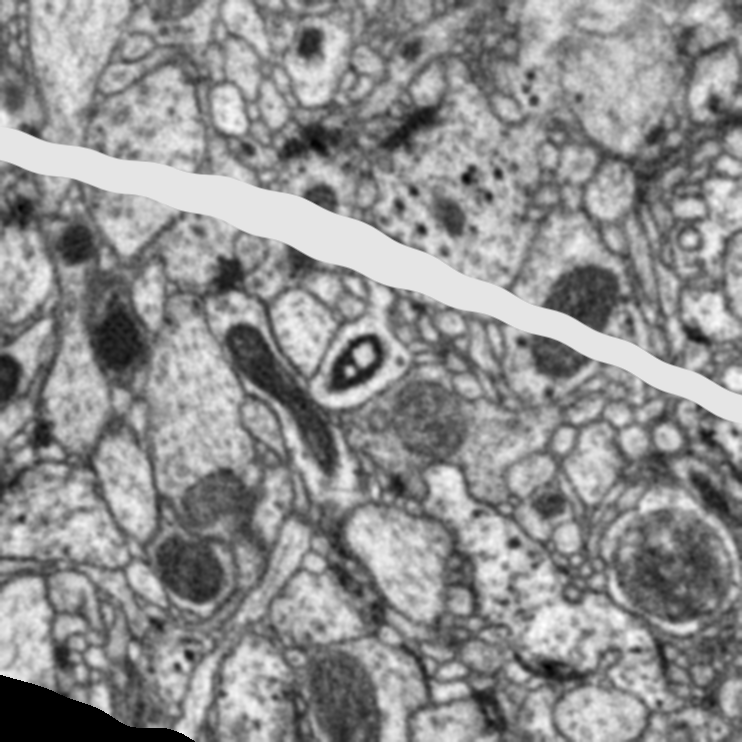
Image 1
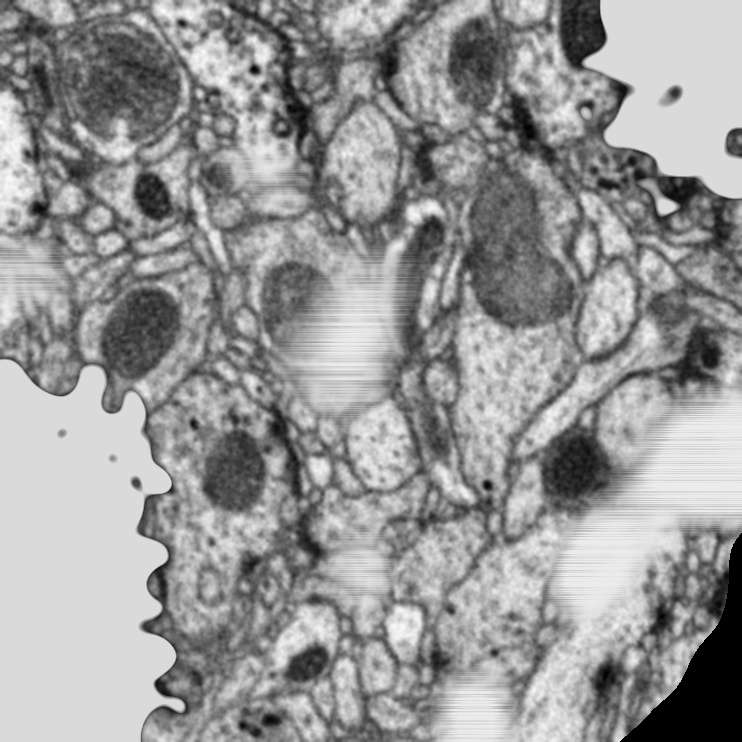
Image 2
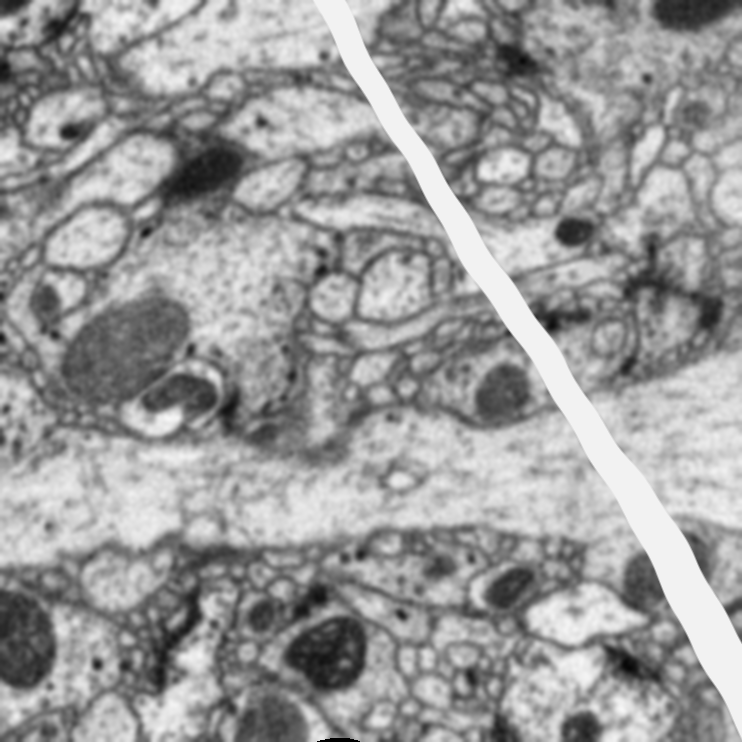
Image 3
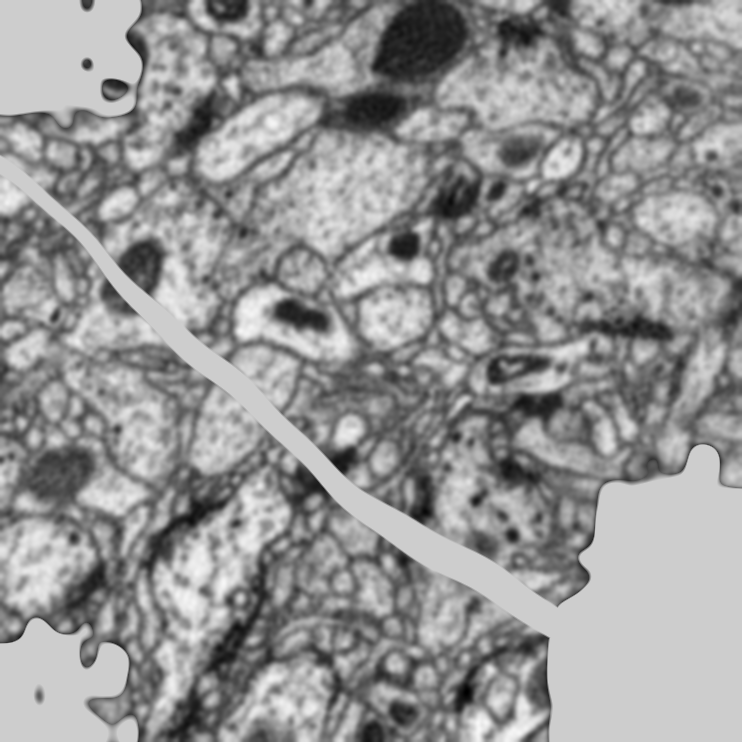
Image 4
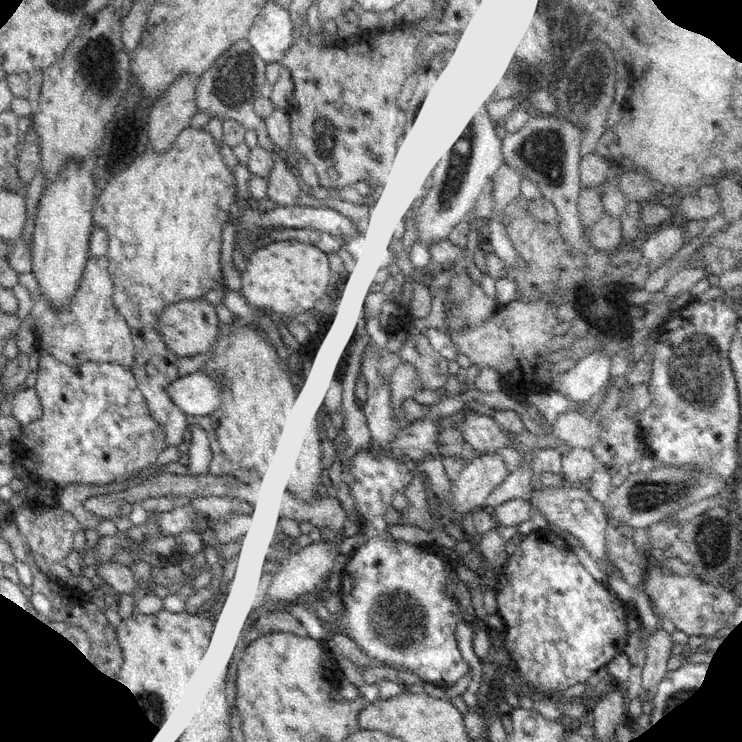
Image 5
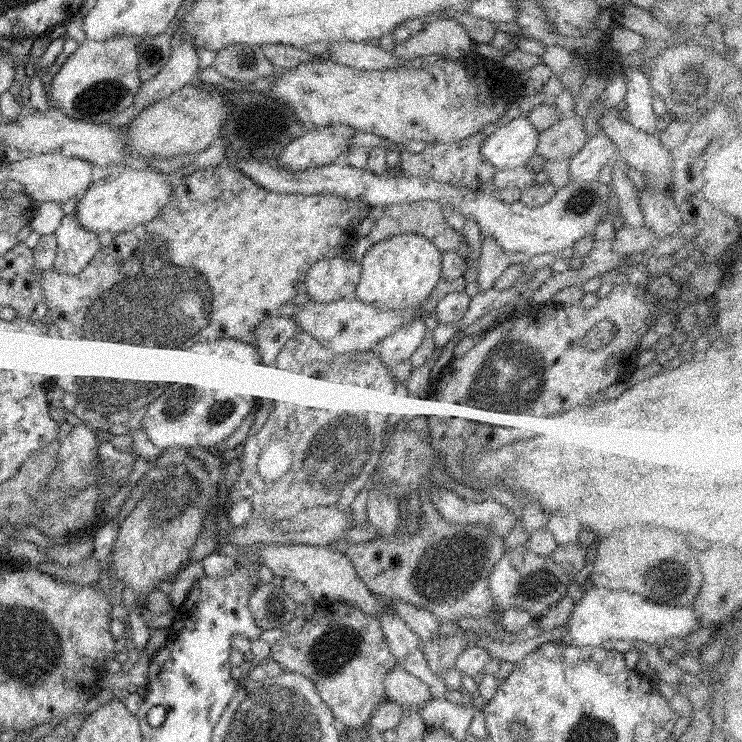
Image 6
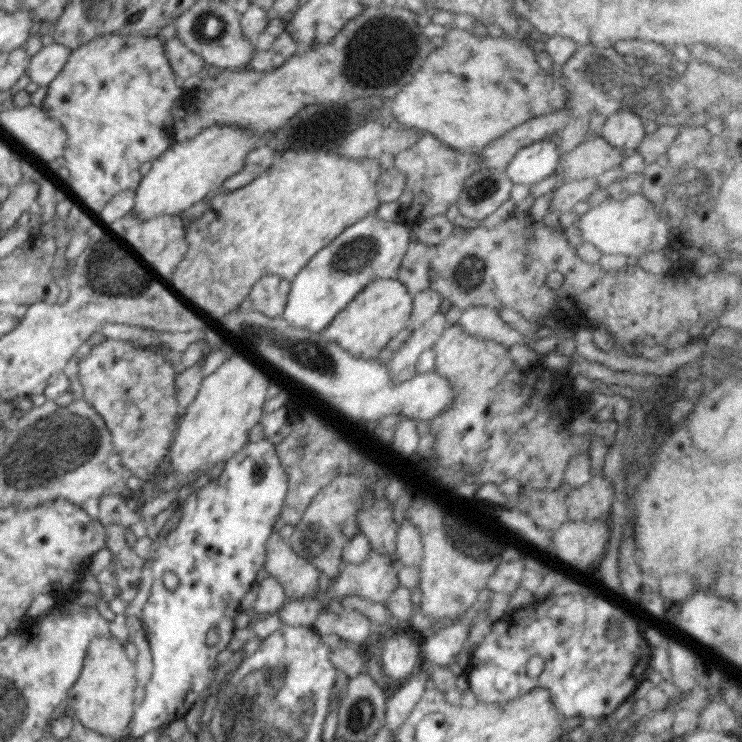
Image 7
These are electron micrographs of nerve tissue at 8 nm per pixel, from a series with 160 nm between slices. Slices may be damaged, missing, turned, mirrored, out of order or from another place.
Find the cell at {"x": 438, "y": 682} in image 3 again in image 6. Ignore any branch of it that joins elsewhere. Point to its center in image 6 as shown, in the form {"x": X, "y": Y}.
{"x": 402, "y": 687}

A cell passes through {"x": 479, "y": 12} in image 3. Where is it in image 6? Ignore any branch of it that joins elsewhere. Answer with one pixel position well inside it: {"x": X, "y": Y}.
{"x": 494, "y": 8}

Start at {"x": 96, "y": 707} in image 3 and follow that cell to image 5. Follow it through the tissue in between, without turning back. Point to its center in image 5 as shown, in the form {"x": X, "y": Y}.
{"x": 434, "y": 729}

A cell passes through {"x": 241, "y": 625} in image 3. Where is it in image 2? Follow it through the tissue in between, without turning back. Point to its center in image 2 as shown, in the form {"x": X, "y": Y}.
{"x": 225, "y": 172}

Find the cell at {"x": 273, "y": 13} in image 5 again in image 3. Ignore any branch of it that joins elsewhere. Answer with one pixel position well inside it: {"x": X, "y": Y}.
{"x": 502, "y": 166}

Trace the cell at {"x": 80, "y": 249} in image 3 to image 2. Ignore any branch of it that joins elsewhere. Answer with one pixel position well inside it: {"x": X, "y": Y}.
{"x": 607, "y": 316}

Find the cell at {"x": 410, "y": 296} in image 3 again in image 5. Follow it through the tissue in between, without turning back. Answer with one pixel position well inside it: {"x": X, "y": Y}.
{"x": 288, "y": 277}

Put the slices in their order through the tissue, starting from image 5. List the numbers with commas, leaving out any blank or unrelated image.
5, 4, 7, 1, 2, 6, 3

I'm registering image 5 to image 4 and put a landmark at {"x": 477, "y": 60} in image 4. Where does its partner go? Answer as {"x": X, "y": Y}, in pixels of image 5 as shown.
{"x": 144, "y": 56}

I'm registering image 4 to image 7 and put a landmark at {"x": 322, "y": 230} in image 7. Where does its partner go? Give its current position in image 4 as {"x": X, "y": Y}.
{"x": 356, "y": 218}

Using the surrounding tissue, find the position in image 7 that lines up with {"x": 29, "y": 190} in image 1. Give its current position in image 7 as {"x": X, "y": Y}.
{"x": 415, "y": 0}

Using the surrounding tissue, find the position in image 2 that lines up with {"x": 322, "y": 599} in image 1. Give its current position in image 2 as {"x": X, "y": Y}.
{"x": 459, "y": 179}

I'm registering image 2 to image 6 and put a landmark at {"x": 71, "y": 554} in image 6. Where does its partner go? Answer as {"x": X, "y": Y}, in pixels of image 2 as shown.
{"x": 390, "y": 46}

